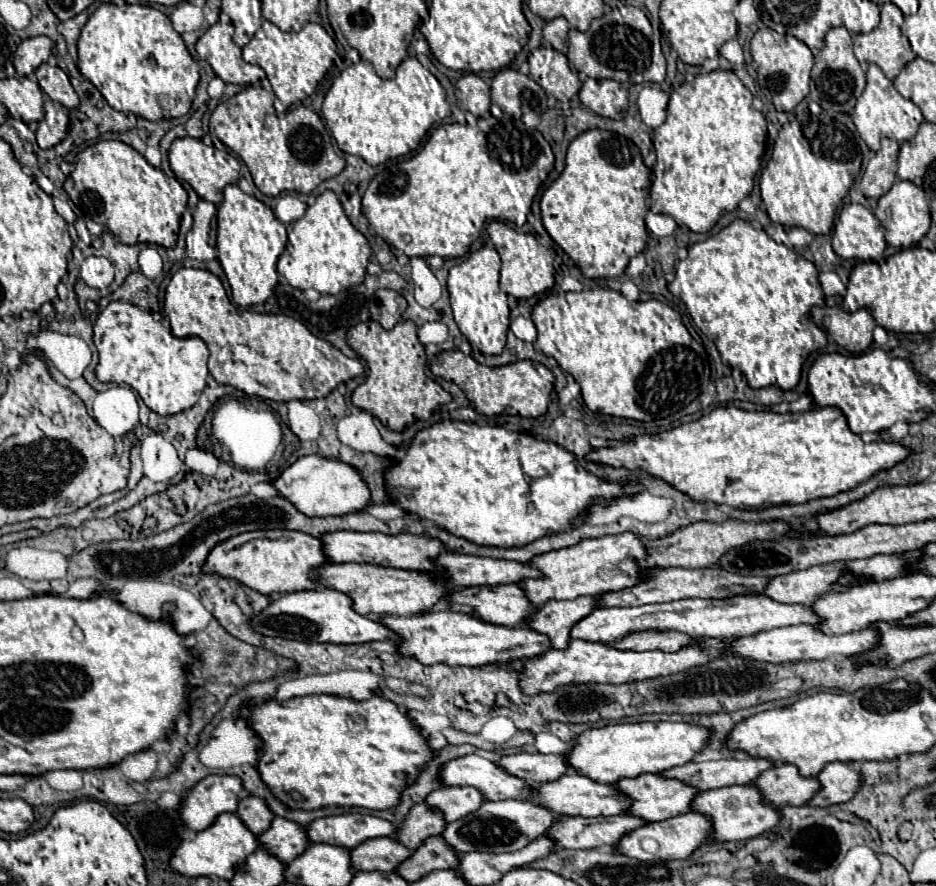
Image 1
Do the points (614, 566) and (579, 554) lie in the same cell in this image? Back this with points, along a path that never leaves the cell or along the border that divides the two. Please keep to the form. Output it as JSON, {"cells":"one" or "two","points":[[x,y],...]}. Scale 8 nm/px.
{"cells":"one","points":[[597,562]]}

